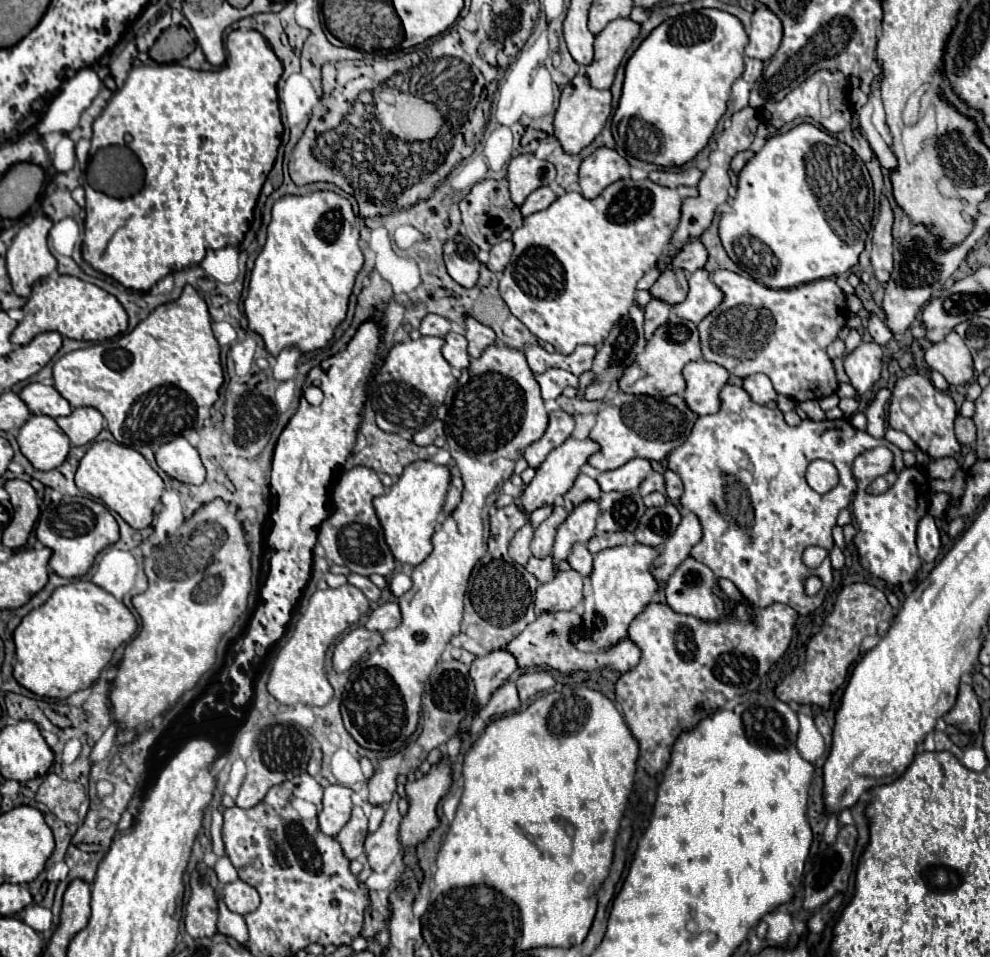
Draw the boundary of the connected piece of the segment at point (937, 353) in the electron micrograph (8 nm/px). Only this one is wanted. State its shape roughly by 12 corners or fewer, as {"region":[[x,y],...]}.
{"region":[[956,332],[924,358],[948,384],[968,384],[972,354]]}

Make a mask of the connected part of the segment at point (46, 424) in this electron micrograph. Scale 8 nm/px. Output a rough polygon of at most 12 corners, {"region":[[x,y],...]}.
{"region":[[30,416],[18,446],[36,470],[58,468],[68,436],[50,416]]}

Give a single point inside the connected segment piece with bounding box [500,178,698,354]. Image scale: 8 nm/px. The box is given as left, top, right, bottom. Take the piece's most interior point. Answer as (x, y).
(573, 273)

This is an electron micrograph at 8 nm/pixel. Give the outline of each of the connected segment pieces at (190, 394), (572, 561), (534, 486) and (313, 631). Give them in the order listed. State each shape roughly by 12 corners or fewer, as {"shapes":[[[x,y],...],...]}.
{"shapes":[[[192,286],[64,354],[54,388],[122,446],[186,438],[224,382]],[[574,544],[568,564],[582,576],[592,572],[592,554],[584,544]],[[568,438],[536,468],[518,496],[524,512],[550,506],[598,450]],[[350,584],[316,590],[272,664],[286,706],[328,704],[326,650],[368,612]]]}

